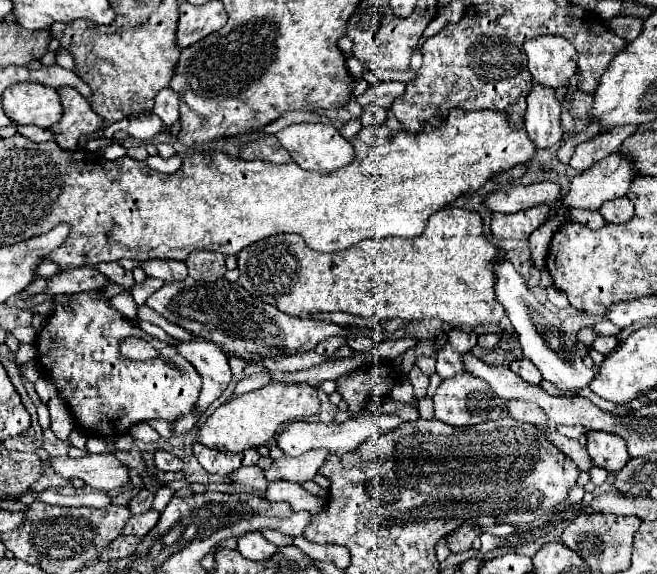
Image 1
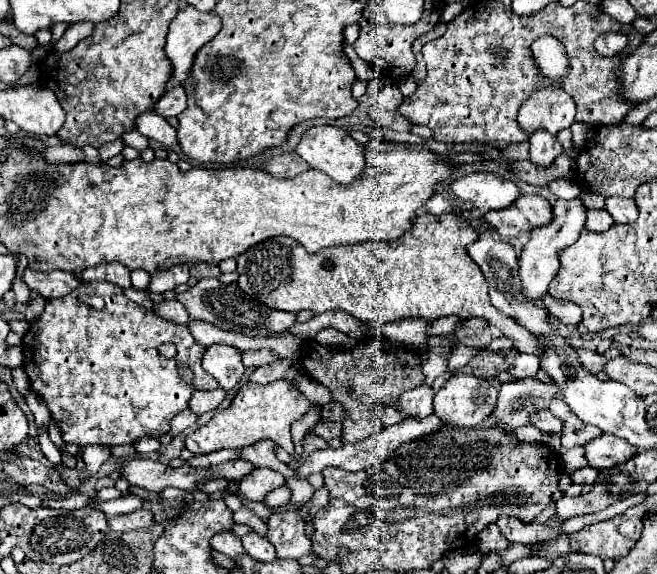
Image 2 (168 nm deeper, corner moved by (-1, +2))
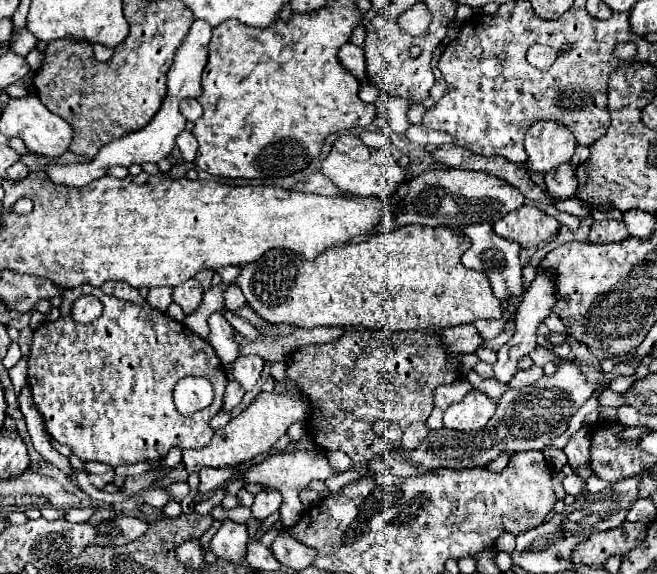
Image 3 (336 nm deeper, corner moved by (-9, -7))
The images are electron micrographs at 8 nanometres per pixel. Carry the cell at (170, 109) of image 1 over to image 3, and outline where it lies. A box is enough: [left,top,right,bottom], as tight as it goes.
[179,98,203,122]

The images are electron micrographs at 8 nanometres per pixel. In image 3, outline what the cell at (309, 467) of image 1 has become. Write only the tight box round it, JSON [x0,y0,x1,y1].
[251,490,281,520]

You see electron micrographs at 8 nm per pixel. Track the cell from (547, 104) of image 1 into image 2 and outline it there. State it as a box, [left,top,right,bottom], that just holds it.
[529,131,563,167]

